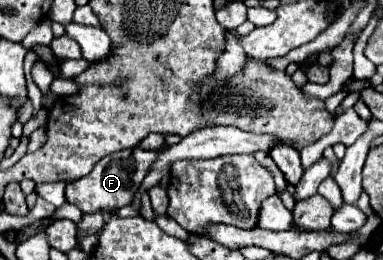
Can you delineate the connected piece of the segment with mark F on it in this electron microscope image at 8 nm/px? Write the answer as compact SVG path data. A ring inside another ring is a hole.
M136 146L136 148L114 152L106 158L102 158L86 178L66 184L66 190L64 190L66 202L78 206L84 214L116 212L122 206L130 206L144 176L150 172L152 164L156 162L156 154L158 154L156 150L142 150Z

